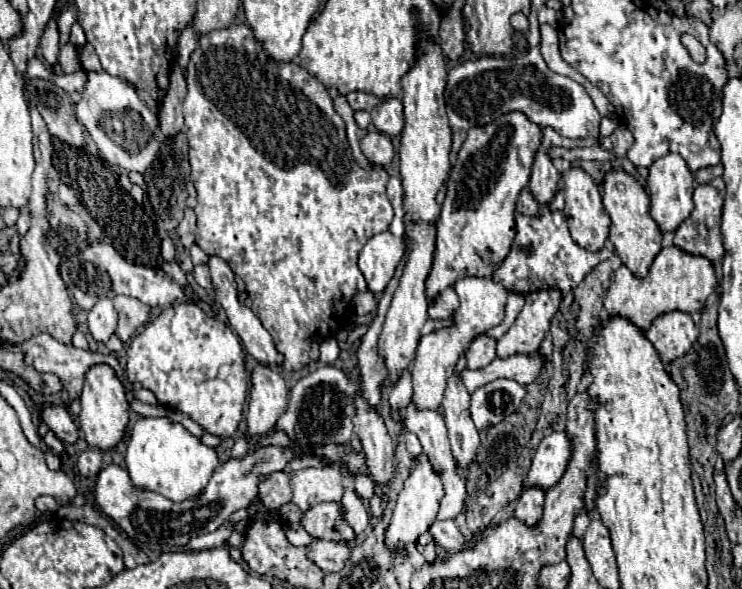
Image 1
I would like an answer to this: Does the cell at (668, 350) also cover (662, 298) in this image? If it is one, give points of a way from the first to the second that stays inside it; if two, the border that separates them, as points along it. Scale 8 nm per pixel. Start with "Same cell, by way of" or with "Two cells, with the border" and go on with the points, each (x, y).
Two cells, with the border (644, 333), (651, 327), (653, 320), (657, 316), (661, 316), (661, 314), (680, 310), (691, 315)

